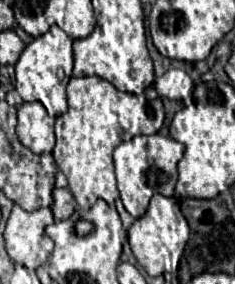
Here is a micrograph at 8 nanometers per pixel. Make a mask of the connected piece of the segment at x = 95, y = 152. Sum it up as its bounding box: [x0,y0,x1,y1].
[53,77,165,211]

